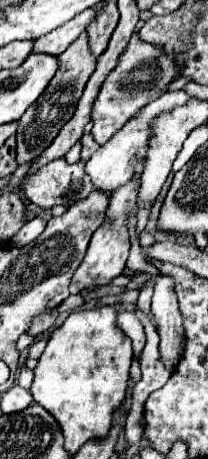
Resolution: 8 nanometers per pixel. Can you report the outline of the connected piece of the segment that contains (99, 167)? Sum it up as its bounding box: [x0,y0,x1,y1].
[85,90,191,192]

